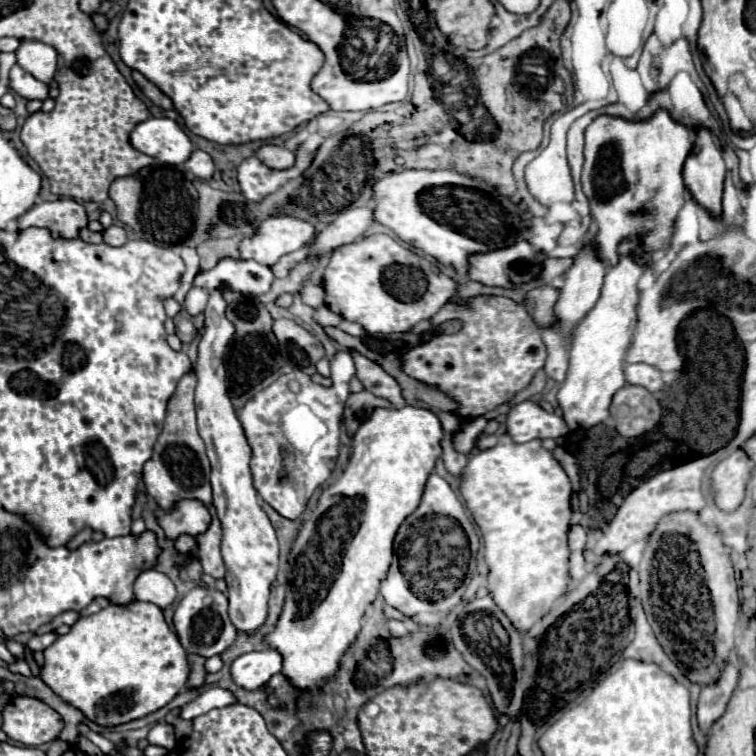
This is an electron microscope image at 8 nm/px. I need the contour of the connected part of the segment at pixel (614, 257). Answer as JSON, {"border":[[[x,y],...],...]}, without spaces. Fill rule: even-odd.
{"border":[[[659,110],[649,122],[629,122],[613,116],[599,116],[585,130],[585,164],[581,186],[589,198],[595,230],[589,246],[601,262],[615,266],[619,262],[619,244],[633,240],[639,248],[633,252],[637,264],[651,262],[653,254],[663,250],[675,230],[677,214],[685,204],[685,184],[681,178],[683,162],[691,152],[691,132]]]}

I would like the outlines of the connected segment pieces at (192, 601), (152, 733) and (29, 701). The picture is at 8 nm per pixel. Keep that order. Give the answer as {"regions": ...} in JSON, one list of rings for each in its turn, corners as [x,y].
{"regions":[[[[195,586],[193,590],[189,590],[183,596],[183,600],[179,602],[179,606],[175,608],[173,626],[175,626],[175,632],[179,636],[181,646],[189,654],[199,654],[203,658],[221,654],[237,638],[237,628],[233,626],[233,622],[227,616],[227,598],[225,598],[225,594],[221,594],[221,592],[213,590],[213,588],[207,590],[207,588]]],[[[167,722],[155,724],[155,726],[149,730],[147,740],[149,740],[149,744],[155,744],[155,746],[161,746],[161,748],[167,748],[167,750],[173,750],[175,744],[177,744],[173,726],[167,724]]],[[[17,696],[3,710],[1,730],[23,746],[41,746],[61,734],[63,718],[37,698]]]]}

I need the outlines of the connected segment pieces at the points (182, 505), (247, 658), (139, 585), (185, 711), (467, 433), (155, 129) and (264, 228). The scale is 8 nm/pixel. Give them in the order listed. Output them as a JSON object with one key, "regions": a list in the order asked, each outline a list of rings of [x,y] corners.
{"regions":[[[[185,498],[173,504],[171,510],[157,506],[155,510],[157,524],[163,528],[169,540],[177,540],[183,534],[189,534],[197,540],[197,536],[205,534],[211,526],[211,512],[209,508],[195,498]]],[[[275,650],[249,652],[233,660],[231,678],[237,686],[253,692],[267,684],[267,680],[281,670],[281,656]]],[[[143,570],[135,580],[135,598],[141,602],[153,602],[159,608],[169,606],[175,600],[173,580],[157,570]]],[[[207,688],[195,700],[191,700],[189,704],[185,704],[181,708],[181,718],[183,720],[195,720],[195,718],[199,718],[201,714],[207,714],[213,708],[223,708],[223,706],[229,706],[233,702],[235,702],[235,698],[229,690]]],[[[483,416],[475,418],[473,422],[465,422],[461,426],[461,430],[453,434],[453,446],[455,446],[455,450],[463,452],[463,454],[469,454],[475,448],[477,436],[485,428],[485,424],[487,424],[487,418],[483,418]]],[[[171,118],[143,120],[131,132],[129,142],[135,150],[161,160],[163,164],[181,164],[193,152],[187,134]]],[[[273,216],[257,228],[257,234],[251,240],[243,240],[239,250],[241,258],[271,266],[283,254],[303,248],[313,240],[313,236],[315,230],[307,222],[287,216]]]]}

